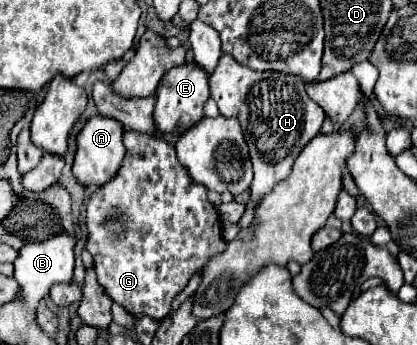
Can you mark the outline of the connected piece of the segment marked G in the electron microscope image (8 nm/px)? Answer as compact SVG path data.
M125 133L125 135L123 135L123 143L125 143L127 153L125 153L125 163L121 163L121 171L117 171L117 175L115 175L109 183L105 183L105 187L99 187L99 189L93 193L93 197L89 199L89 203L87 203L85 225L87 225L87 233L89 233L89 235L87 235L85 249L93 255L99 285L105 289L105 295L107 295L113 303L121 305L127 313L131 313L131 315L135 315L135 317L147 315L147 317L153 317L153 319L163 319L163 317L167 317L175 295L185 289L185 285L187 285L187 281L191 279L193 271L201 269L213 255L219 255L219 253L227 247L227 243L221 239L219 213L217 213L217 209L209 203L209 199L207 199L207 189L201 187L201 185L197 185L197 183L193 183L193 181L189 179L189 173L181 167L179 159L177 159L177 153L175 153L175 147L173 147L171 143L167 143L163 137L143 135L143 133Z

